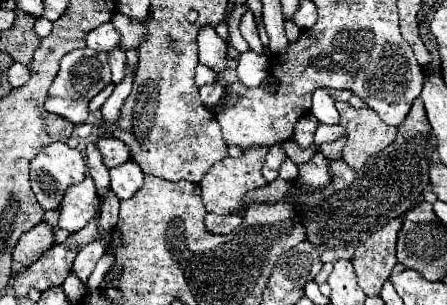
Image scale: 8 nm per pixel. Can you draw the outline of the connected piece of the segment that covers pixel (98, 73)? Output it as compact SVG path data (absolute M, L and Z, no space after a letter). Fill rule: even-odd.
M82 48L66 54L60 62L60 72L52 82L48 100L46 100L46 110L64 116L70 120L74 126L84 124L88 118L88 102L104 88L110 84L110 64L108 64L110 52L98 52L92 48Z

